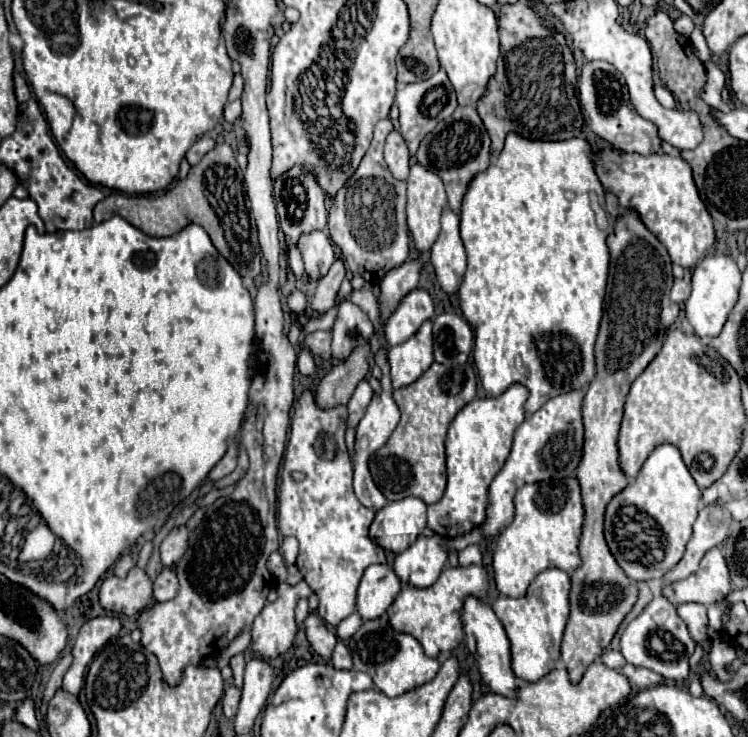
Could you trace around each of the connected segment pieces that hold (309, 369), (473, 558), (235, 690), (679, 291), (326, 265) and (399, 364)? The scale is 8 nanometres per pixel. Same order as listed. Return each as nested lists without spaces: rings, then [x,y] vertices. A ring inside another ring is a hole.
[[[302,350],[297,358],[297,368],[301,374],[309,376],[316,371],[314,358],[308,350]]]
[[[476,544],[464,548],[460,554],[458,554],[458,562],[460,566],[470,566],[470,564],[482,564],[482,554],[478,550]]]
[[[230,684],[226,690],[224,690],[224,698],[222,698],[222,708],[224,708],[224,714],[228,718],[234,718],[236,710],[238,710],[238,704],[240,704],[240,688],[236,684]]]
[[[674,280],[674,286],[672,286],[672,294],[670,294],[670,298],[674,300],[674,302],[684,302],[686,298],[690,296],[690,284],[686,284],[684,280]]]
[[[314,232],[310,236],[302,236],[298,246],[304,256],[306,274],[310,276],[310,280],[320,280],[322,276],[326,276],[326,272],[336,260],[328,236],[324,232]]]
[[[426,320],[404,344],[390,348],[388,362],[394,390],[418,380],[418,376],[434,362],[432,322]]]

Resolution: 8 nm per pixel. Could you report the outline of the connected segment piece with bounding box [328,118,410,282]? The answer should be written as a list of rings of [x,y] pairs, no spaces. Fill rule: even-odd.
[[[386,118],[376,124],[374,140],[346,188],[332,200],[328,228],[332,242],[342,250],[350,276],[380,282],[388,270],[400,266],[410,252],[410,230],[406,224],[406,182],[396,180],[384,162],[384,138],[392,130]]]

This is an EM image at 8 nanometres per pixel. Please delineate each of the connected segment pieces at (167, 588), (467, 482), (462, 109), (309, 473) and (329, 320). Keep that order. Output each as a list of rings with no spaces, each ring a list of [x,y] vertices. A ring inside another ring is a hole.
[[[164,568],[154,580],[154,600],[166,602],[166,600],[172,600],[176,594],[178,594],[176,572],[170,568]]]
[[[512,384],[500,396],[476,398],[468,402],[456,414],[446,438],[448,486],[442,500],[428,506],[428,526],[436,534],[444,534],[444,538],[456,538],[468,534],[472,528],[480,526],[486,520],[488,488],[510,456],[514,432],[526,418],[526,400],[528,388],[522,384]]]
[[[458,106],[448,122],[438,124],[420,144],[416,158],[422,166],[436,172],[448,194],[448,206],[454,212],[460,212],[462,196],[468,188],[468,182],[482,170],[490,166],[490,136],[478,116],[476,106]]]
[[[304,392],[298,400],[294,418],[292,418],[292,434],[288,440],[288,450],[284,456],[282,466],[282,482],[278,492],[278,530],[282,536],[294,536],[300,544],[296,566],[302,572],[306,584],[314,590],[314,594],[320,598],[318,614],[322,620],[326,620],[330,626],[338,626],[344,618],[356,612],[356,590],[362,578],[362,572],[370,564],[386,562],[384,550],[374,544],[368,536],[368,528],[374,520],[374,512],[358,504],[354,500],[352,490],[352,462],[350,452],[344,442],[344,430],[346,430],[348,410],[346,406],[338,406],[332,410],[320,410],[312,402],[312,394]],[[298,470],[304,474],[302,482],[294,482],[290,478],[290,472]]]
[[[333,306],[330,309],[330,313],[326,313],[322,318],[310,319],[307,324],[302,326],[302,330],[307,333],[312,333],[316,330],[327,330],[332,328],[337,316],[337,312],[337,307]]]

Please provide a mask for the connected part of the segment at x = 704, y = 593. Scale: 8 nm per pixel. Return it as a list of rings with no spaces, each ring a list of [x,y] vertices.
[[[712,548],[704,554],[700,568],[694,574],[690,574],[684,580],[662,586],[662,596],[674,606],[688,602],[708,606],[722,600],[728,592],[730,592],[728,568],[718,548]]]

